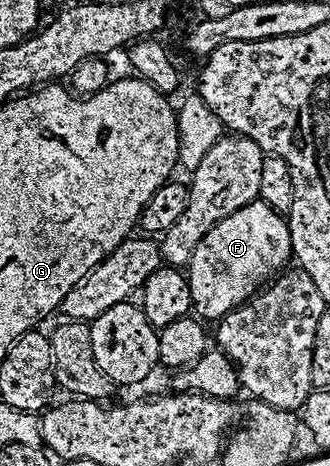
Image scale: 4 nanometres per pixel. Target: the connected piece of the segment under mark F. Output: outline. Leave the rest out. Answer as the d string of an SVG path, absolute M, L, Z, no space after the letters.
M261 199L246 203L246 207L238 207L234 215L226 215L226 219L214 223L214 227L210 227L206 235L202 235L198 247L194 249L194 255L188 261L186 276L190 283L193 310L204 319L226 316L230 310L251 301L261 287L267 286L289 264L287 261L290 261L291 257L290 231L283 212Z

